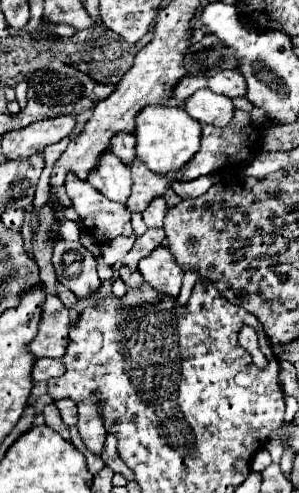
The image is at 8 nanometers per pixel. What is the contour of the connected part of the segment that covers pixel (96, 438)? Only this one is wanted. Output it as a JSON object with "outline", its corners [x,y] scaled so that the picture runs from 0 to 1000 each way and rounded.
{"outline":[[[298,809],[298,813],[278,813],[258,822],[264,826],[264,882],[284,899],[284,907],[318,919],[318,923],[338,923],[338,911],[344,911],[344,899],[351,899],[351,866],[344,866],[344,854],[331,846],[331,834],[324,834],[324,813],[318,809]]]}

